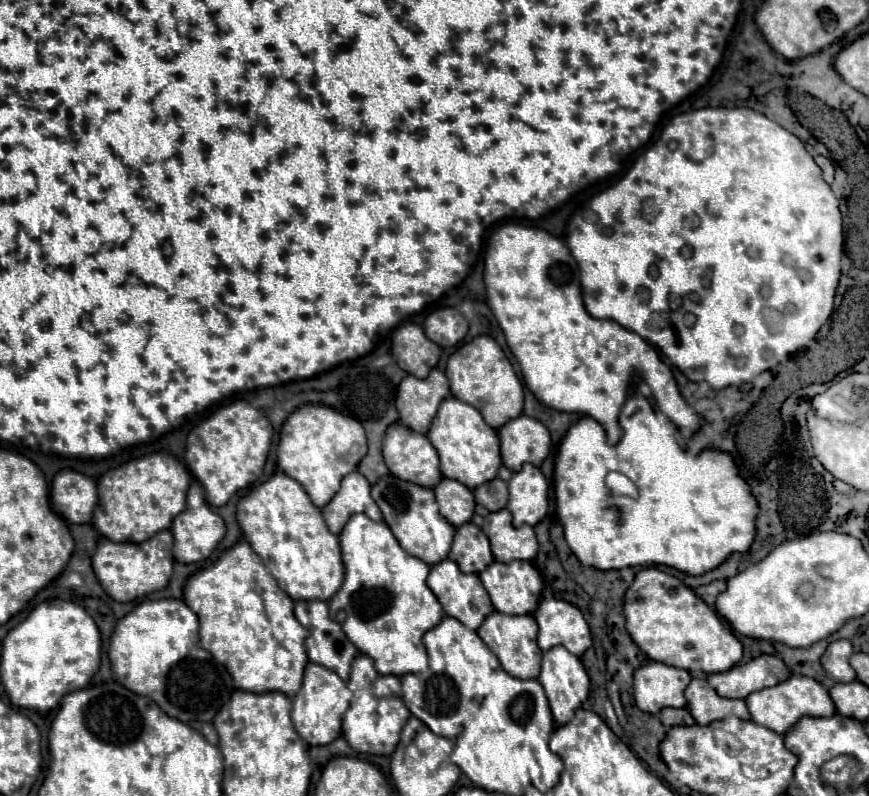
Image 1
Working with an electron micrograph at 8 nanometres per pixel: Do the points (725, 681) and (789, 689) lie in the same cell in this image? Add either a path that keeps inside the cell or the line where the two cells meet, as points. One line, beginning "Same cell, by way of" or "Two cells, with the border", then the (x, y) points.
Two cells, with the border (745, 700), (751, 693), (781, 684), (791, 675)

